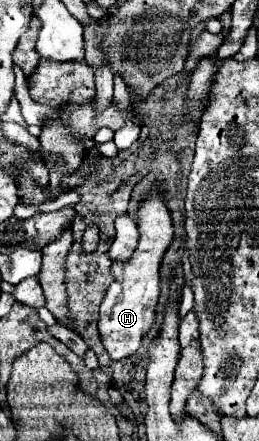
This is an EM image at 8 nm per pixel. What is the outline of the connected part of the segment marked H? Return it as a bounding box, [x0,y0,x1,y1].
[97,185,173,361]

